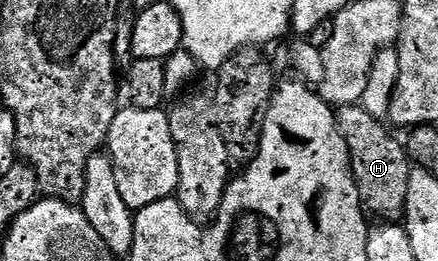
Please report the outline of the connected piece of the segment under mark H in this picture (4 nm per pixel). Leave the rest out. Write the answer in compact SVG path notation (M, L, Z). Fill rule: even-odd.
M343 106L336 111L337 131L349 149L349 165L361 197L362 207L377 220L397 220L402 217L407 200L407 184L411 159L406 147L389 135L390 127L380 117L368 115L364 108Z

